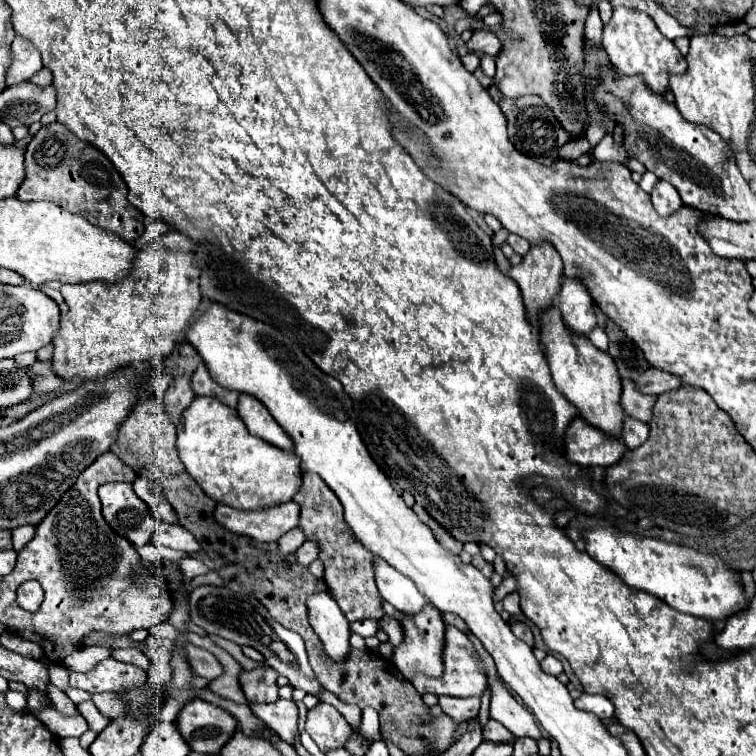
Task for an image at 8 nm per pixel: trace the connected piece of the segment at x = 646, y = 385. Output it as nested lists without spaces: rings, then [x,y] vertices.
[[[646,369],[644,375],[640,375],[632,381],[640,393],[648,393],[648,395],[660,395],[660,393],[674,391],[680,387],[678,377],[674,377],[666,371],[660,371],[660,369]]]

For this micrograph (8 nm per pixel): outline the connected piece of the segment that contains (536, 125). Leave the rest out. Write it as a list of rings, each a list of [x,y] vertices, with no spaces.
[[[476,69],[474,75],[476,75],[476,79],[488,89],[488,93],[492,95],[492,99],[494,99],[494,101],[500,101],[500,109],[502,109],[502,113],[504,113],[506,119],[508,119],[508,137],[510,137],[510,141],[514,143],[514,147],[516,147],[520,153],[524,153],[524,155],[528,155],[528,157],[540,161],[542,165],[552,165],[552,163],[556,163],[556,159],[558,159],[558,149],[560,149],[564,143],[568,143],[570,135],[560,127],[560,123],[556,123],[556,117],[554,117],[552,111],[544,105],[544,101],[542,101],[540,97],[536,97],[536,95],[526,95],[526,97],[520,97],[520,99],[506,99],[506,97],[502,97],[502,93],[496,89],[496,85],[492,83],[492,79],[488,79],[480,69]]]

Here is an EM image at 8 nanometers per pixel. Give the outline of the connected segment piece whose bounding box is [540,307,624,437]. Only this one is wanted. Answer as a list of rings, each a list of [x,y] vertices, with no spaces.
[[[550,307],[542,315],[542,345],[546,351],[546,359],[550,365],[550,373],[554,379],[556,389],[578,409],[578,415],[590,423],[592,427],[598,427],[602,433],[610,437],[622,435],[622,419],[624,409],[620,405],[620,391],[622,391],[622,379],[616,371],[616,365],[612,363],[612,357],[600,349],[596,349],[588,337],[576,337],[572,335],[564,323],[560,323],[558,307]]]

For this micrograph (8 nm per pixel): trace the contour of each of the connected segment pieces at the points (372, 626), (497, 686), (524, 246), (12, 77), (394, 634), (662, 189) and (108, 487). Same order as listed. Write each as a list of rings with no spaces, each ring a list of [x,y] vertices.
[[[362,619],[358,623],[352,623],[350,629],[358,635],[362,635],[363,638],[370,637],[370,635],[376,635],[378,631],[378,621],[376,619]]]
[[[467,633],[468,638],[473,643],[480,661],[486,667],[488,673],[488,687],[492,691],[492,699],[490,699],[490,717],[504,723],[510,733],[514,733],[516,737],[532,737],[534,741],[540,741],[544,735],[540,731],[540,727],[536,725],[532,713],[520,705],[512,693],[506,689],[506,685],[500,681],[496,665],[492,661],[492,657],[488,655],[488,651],[484,649],[482,643],[472,633]]]
[[[508,235],[506,237],[506,243],[514,249],[514,253],[518,255],[526,255],[528,249],[530,249],[530,243],[526,239],[520,239],[520,235]]]
[[[16,35],[12,43],[12,67],[8,71],[8,85],[28,81],[40,67],[40,51],[28,39]]]
[[[384,615],[384,617],[380,619],[380,627],[386,631],[386,635],[388,635],[388,639],[390,639],[390,643],[392,643],[394,647],[402,641],[402,627],[400,627],[400,623],[398,623],[396,619]]]
[[[662,179],[654,185],[650,197],[652,197],[652,205],[656,207],[656,213],[660,217],[670,217],[684,205],[678,191],[668,181],[662,181]]]
[[[106,483],[98,495],[104,519],[120,537],[128,539],[134,547],[152,541],[152,513],[132,491],[130,483]]]

